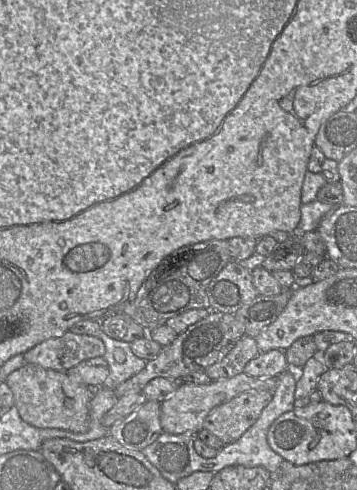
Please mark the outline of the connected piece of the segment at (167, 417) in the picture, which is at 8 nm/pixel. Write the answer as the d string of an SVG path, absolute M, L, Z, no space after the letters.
M243 372L230 378L212 380L207 384L180 382L175 391L161 402L160 423L162 432L169 434L189 433L196 436L198 431L203 428L204 419L212 409L247 391L273 391L278 384L278 378L279 376L254 377Z

